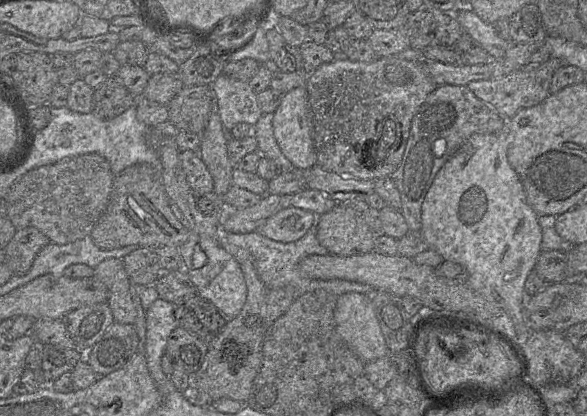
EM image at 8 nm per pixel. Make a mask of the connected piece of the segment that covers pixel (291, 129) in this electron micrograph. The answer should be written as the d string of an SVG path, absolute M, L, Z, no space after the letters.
M305 86L286 92L273 113L274 137L296 169L316 165L316 152L310 131L310 108Z

